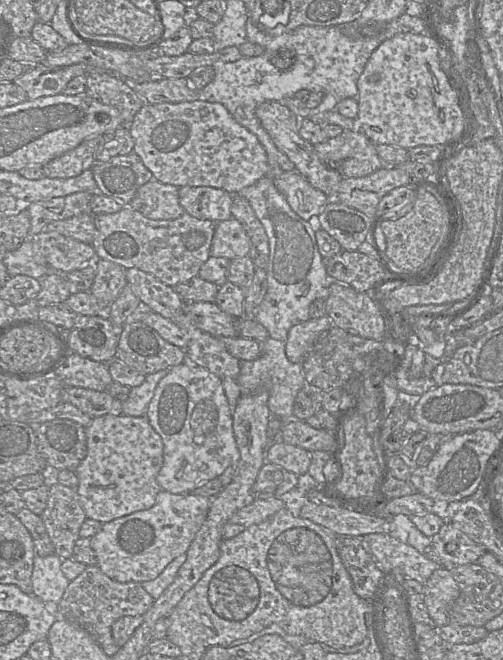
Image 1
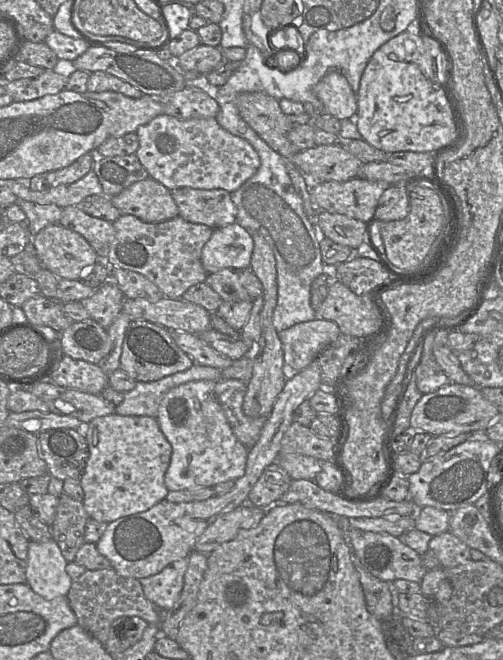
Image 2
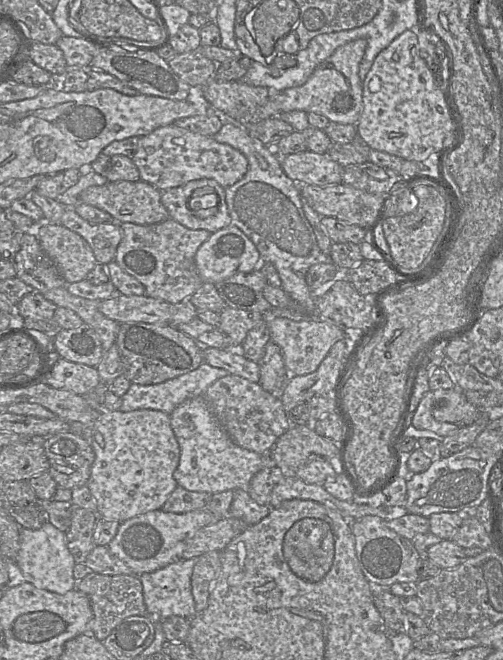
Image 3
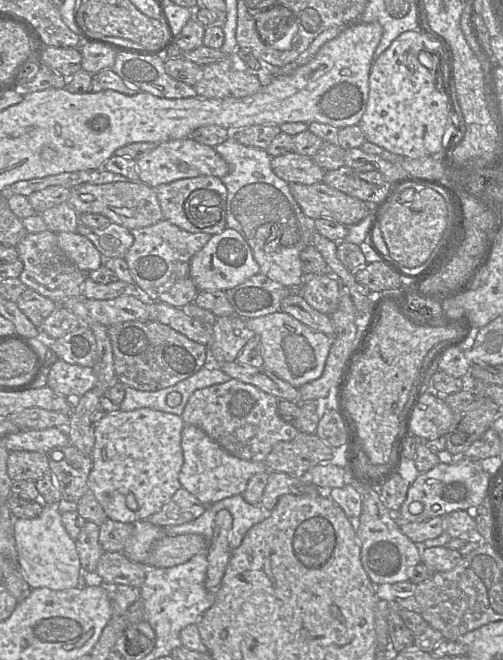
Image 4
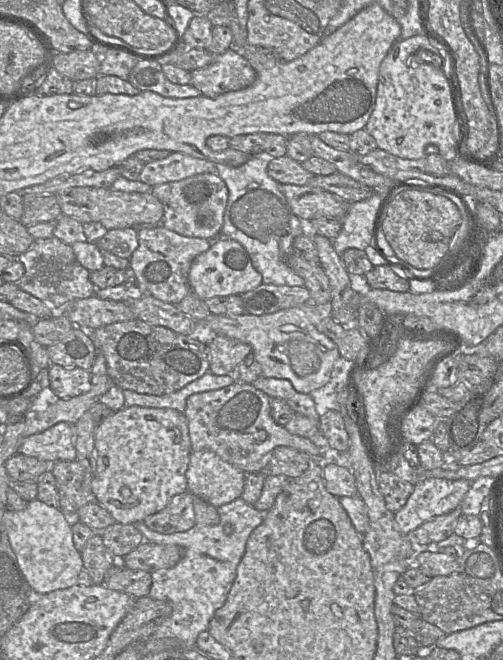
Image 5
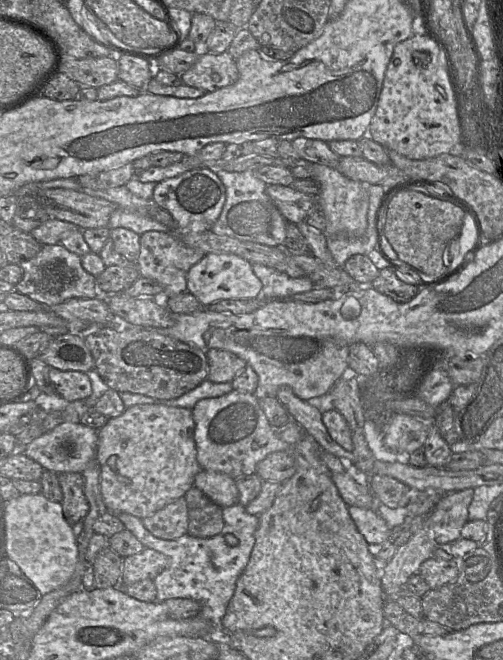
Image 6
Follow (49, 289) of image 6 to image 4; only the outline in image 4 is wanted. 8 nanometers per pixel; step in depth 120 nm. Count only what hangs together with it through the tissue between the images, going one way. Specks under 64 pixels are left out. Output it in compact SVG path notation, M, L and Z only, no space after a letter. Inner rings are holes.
M50 230L27 233L16 248L18 258L24 265L19 279L29 289L35 290L58 305L67 298L81 297L81 285L86 280L87 273L78 269L61 251L56 233Z

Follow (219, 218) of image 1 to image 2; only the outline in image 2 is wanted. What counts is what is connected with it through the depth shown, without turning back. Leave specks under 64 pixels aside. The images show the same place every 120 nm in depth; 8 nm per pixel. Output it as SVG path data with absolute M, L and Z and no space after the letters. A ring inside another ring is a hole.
M177 188L171 191L179 216L191 223L205 224L212 229L236 222L237 209L225 189Z

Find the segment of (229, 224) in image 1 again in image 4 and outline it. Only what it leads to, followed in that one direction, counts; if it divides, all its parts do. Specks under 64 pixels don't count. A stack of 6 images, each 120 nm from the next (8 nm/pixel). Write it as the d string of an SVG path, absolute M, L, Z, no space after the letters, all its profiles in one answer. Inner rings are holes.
M230 228L212 235L208 243L190 260L190 275L198 291L226 291L258 273L260 267L251 247L240 233Z

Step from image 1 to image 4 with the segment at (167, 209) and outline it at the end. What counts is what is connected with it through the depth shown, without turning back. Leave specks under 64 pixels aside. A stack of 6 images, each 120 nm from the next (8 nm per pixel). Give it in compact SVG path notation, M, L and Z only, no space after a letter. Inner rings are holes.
M140 179L139 181L112 182L100 185L83 183L71 189L67 203L79 215L85 213L100 214L128 230L151 226L163 219L155 188L140 182Z

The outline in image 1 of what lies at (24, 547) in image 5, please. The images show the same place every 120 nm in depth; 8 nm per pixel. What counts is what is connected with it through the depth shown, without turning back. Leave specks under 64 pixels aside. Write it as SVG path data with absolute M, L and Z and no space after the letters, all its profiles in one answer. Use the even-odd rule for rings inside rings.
M55 553L46 557L35 556L32 572L32 594L43 601L59 603L69 581L62 573L62 559Z

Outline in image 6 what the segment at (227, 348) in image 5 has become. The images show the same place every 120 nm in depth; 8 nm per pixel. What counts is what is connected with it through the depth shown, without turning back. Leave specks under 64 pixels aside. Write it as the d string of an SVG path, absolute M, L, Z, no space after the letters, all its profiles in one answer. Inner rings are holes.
M210 349L207 353L208 377L213 383L232 382L247 363L237 355L222 349Z

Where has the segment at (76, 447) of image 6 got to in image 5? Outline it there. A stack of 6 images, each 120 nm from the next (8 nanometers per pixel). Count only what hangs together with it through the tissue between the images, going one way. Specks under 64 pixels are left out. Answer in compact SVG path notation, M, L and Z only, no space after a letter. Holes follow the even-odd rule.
M59 422L43 432L28 436L19 446L18 453L48 463L76 460L74 424Z

